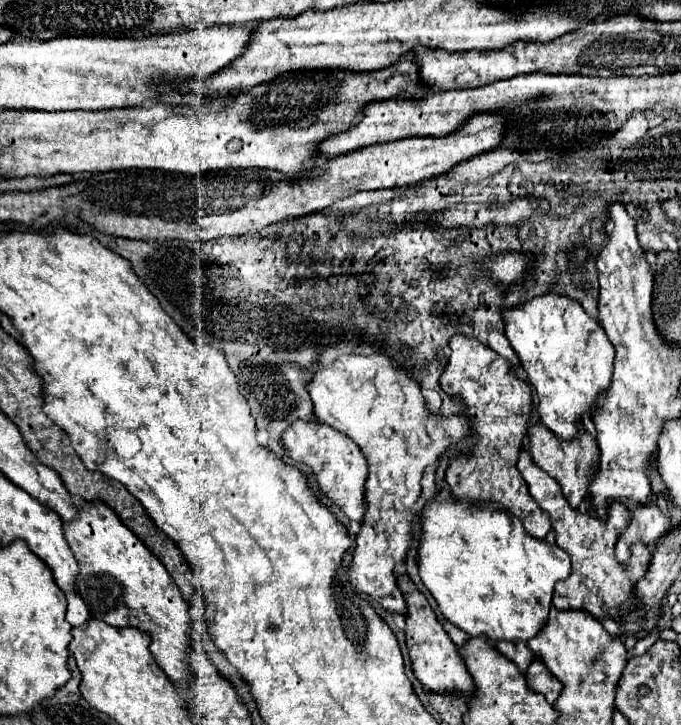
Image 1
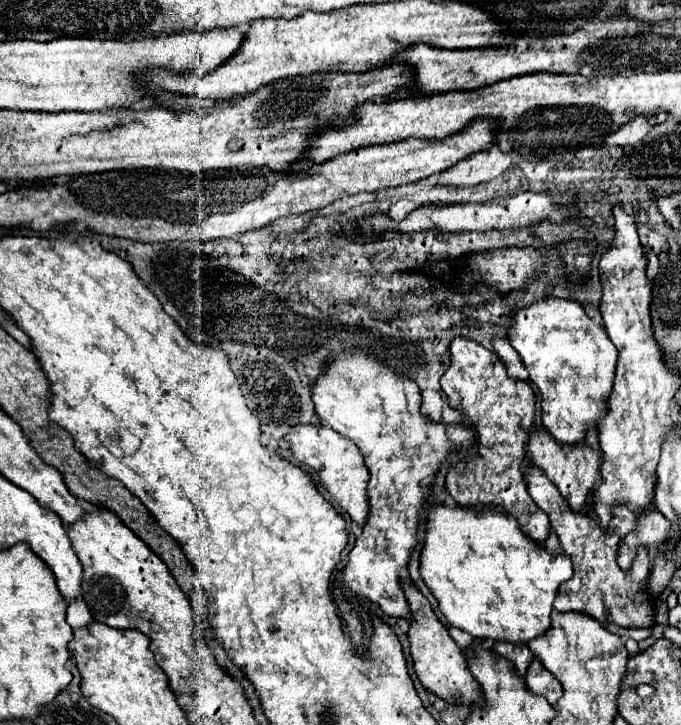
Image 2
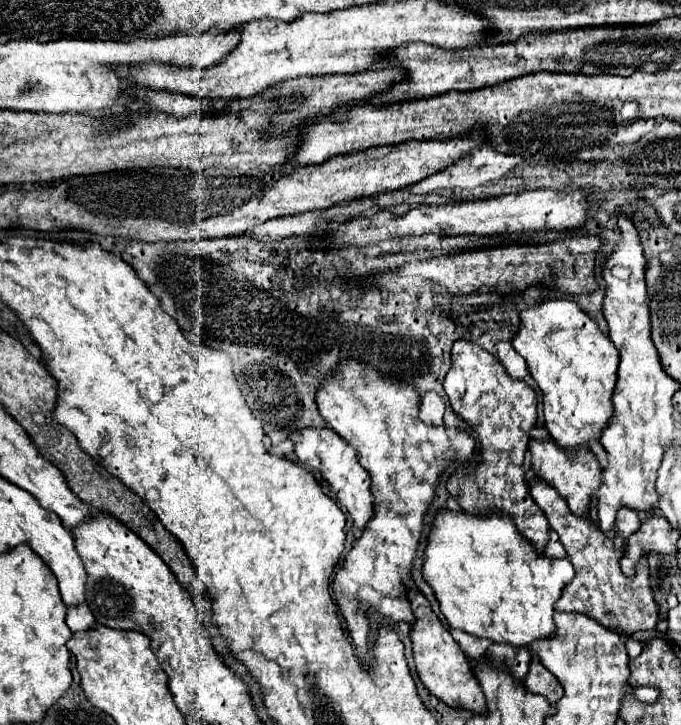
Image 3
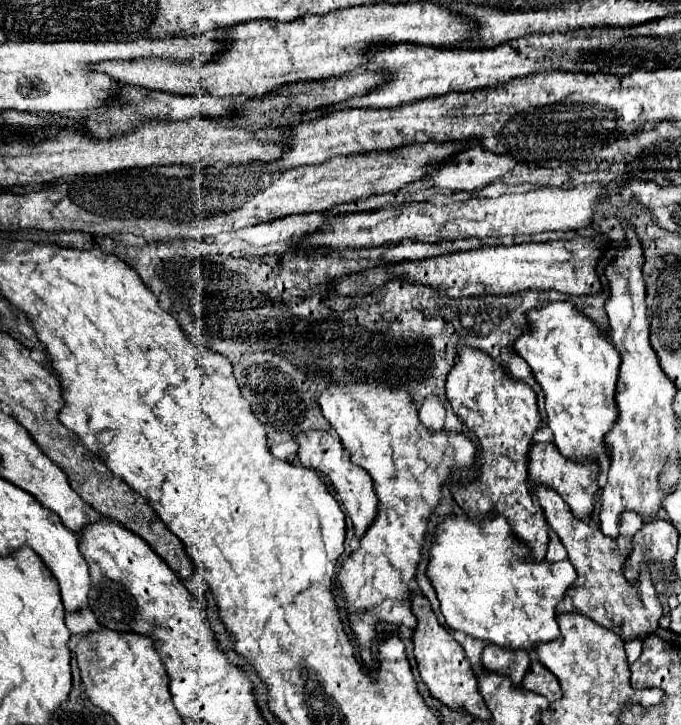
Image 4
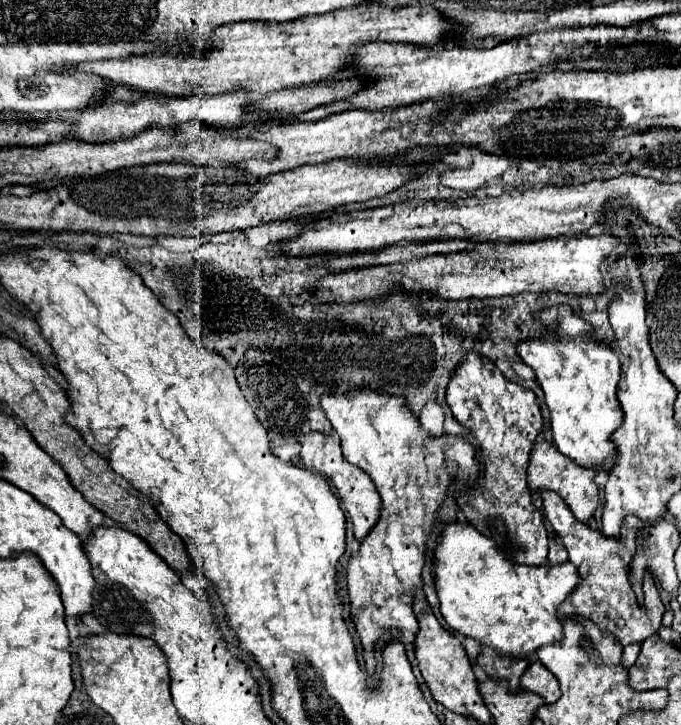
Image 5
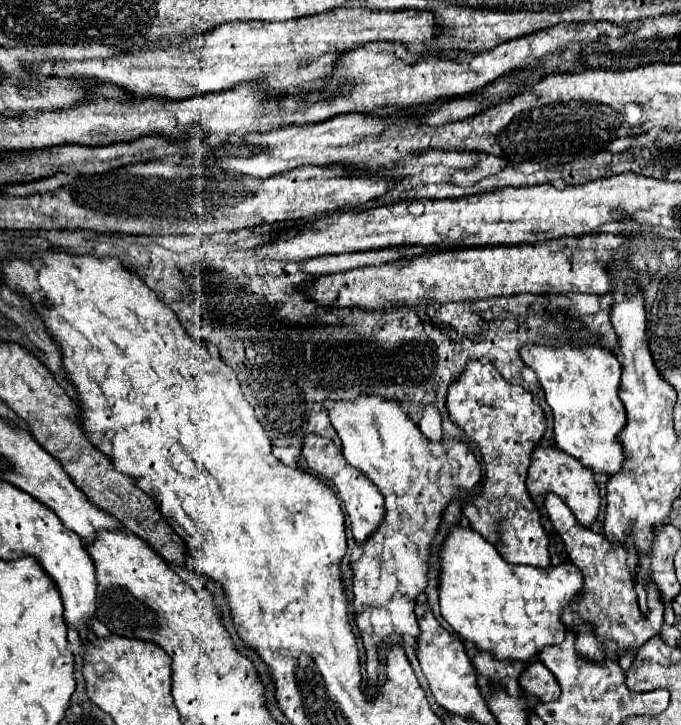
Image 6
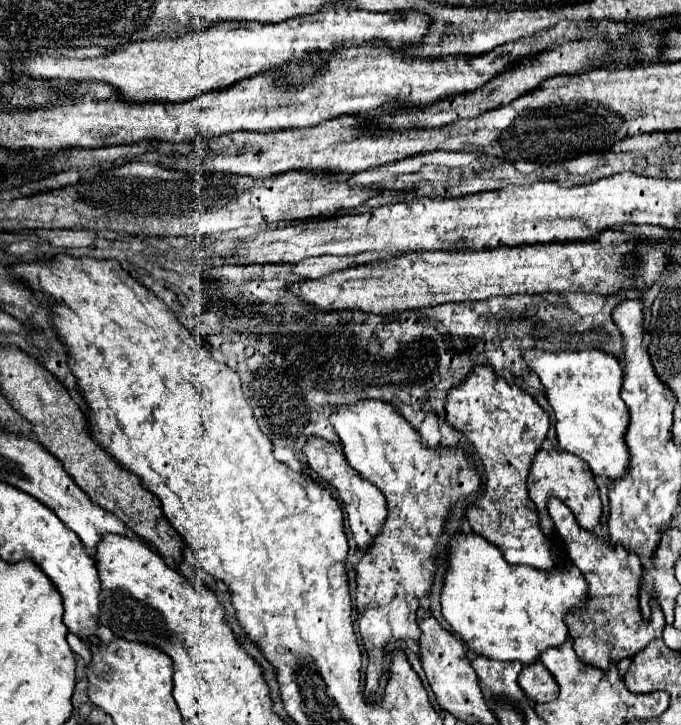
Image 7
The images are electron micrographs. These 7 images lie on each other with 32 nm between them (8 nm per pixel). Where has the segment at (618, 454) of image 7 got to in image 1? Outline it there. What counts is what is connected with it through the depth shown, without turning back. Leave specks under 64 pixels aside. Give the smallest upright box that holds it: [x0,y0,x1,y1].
[502,294,614,440]

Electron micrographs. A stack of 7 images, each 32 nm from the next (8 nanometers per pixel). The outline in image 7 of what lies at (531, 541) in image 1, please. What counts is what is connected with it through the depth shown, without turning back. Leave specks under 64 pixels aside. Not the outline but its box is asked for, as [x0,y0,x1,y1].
[440,532,586,666]

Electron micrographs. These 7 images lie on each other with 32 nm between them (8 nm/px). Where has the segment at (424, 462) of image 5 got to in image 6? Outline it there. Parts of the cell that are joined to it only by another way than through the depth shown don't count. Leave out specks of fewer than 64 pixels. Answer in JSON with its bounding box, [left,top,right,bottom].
[324,396,480,680]

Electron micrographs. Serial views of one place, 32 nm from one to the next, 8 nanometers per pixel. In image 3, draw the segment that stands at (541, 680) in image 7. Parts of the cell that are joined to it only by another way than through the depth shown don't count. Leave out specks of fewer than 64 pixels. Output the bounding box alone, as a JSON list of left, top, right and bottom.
[524,658,562,704]

